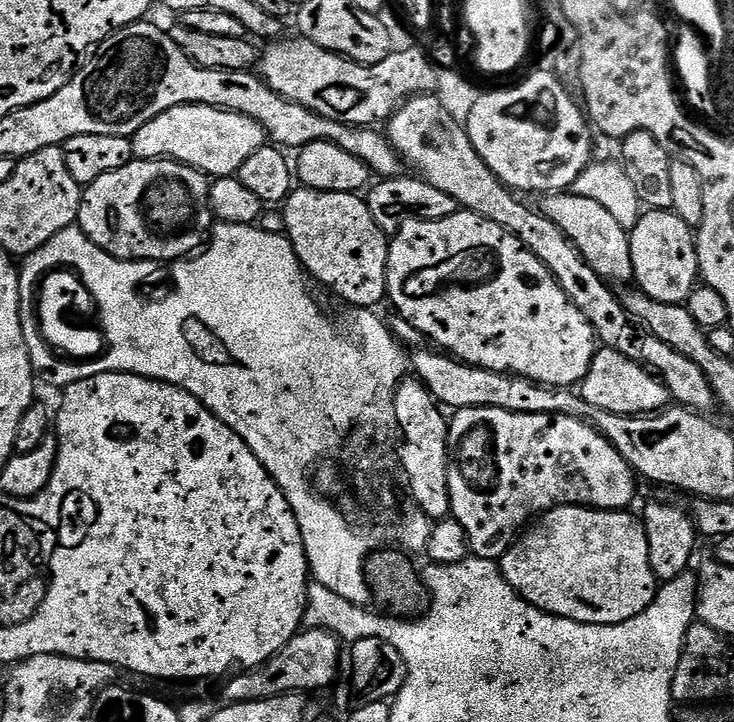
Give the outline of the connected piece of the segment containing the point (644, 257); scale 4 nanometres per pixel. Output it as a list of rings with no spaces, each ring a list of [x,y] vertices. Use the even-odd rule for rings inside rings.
[[[648,210],[643,214],[645,216],[630,228],[630,256],[634,262],[635,285],[658,302],[687,305],[702,276],[696,232],[674,211]]]

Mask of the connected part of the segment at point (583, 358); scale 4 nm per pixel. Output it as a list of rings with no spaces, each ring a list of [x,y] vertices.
[[[458,210],[450,218],[442,218],[434,222],[406,222],[402,230],[397,232],[394,239],[388,245],[388,294],[387,299],[397,308],[403,319],[410,321],[425,338],[432,340],[437,349],[451,354],[455,359],[464,361],[465,364],[473,364],[475,368],[485,368],[495,372],[506,372],[517,376],[525,376],[533,380],[535,384],[545,384],[547,388],[572,388],[579,385],[586,378],[590,370],[592,360],[598,351],[596,331],[590,326],[590,322],[578,310],[578,306],[572,304],[572,299],[562,290],[560,283],[552,277],[552,272],[547,266],[531,252],[513,232],[506,231],[502,226],[490,222],[485,216],[477,212]]]

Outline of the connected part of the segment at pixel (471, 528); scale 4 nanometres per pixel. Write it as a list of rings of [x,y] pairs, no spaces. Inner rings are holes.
[[[461,408],[451,417],[448,442],[451,515],[466,530],[471,555],[481,560],[499,562],[533,521],[554,508],[579,506],[601,508],[604,512],[623,512],[633,507],[632,499],[636,496],[638,483],[636,473],[597,428],[573,416],[514,414],[497,408]]]

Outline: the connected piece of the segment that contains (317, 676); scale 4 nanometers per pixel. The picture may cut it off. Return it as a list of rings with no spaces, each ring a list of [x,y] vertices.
[[[305,627],[297,632],[290,642],[278,654],[274,654],[264,664],[259,664],[253,668],[248,668],[245,672],[235,673],[231,678],[225,679],[224,700],[241,704],[242,702],[262,702],[262,698],[278,698],[288,696],[292,692],[309,694],[308,692],[320,692],[323,688],[331,689],[337,683],[338,677],[342,672],[342,641],[333,632],[328,632],[324,628]]]

